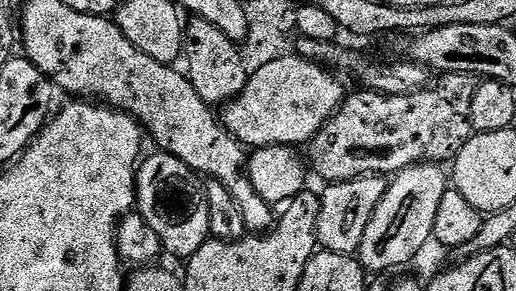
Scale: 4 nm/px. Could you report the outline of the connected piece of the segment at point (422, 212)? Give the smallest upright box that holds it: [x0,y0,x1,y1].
[358,163,450,275]

